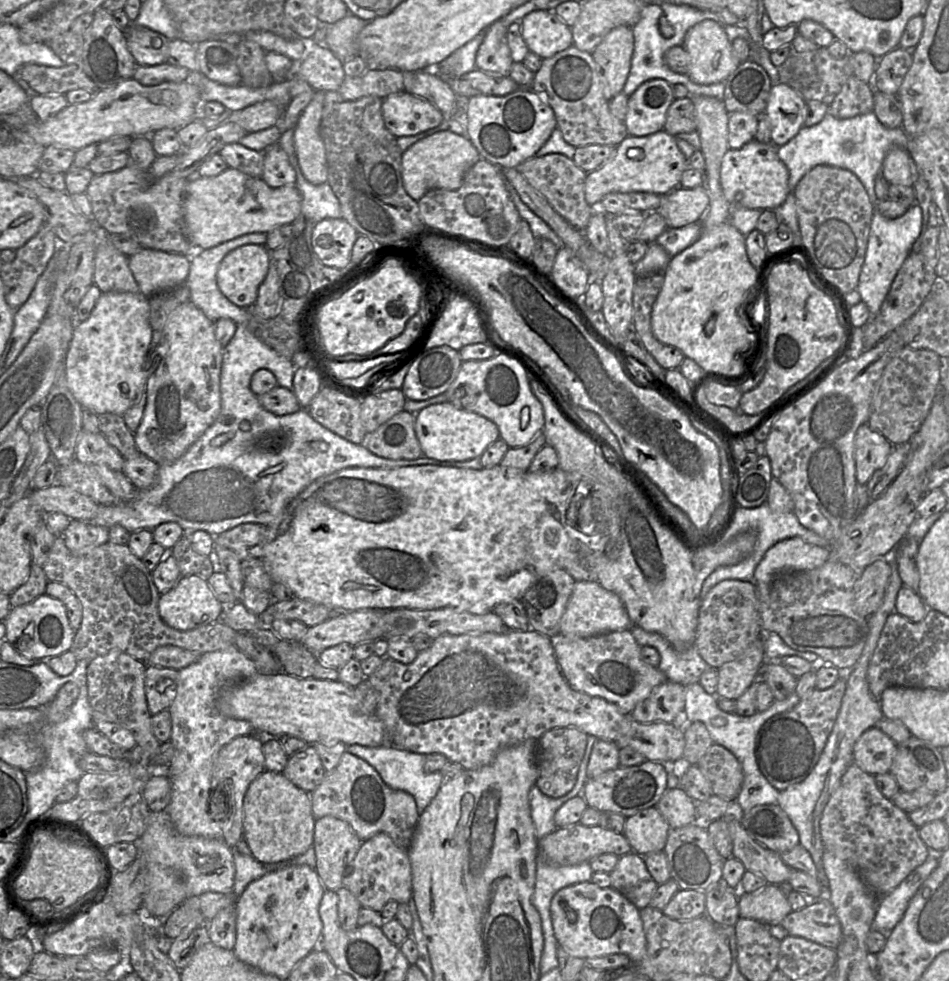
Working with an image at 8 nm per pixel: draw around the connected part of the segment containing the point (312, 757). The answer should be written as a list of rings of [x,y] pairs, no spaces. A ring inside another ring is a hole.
[[[313,745],[289,757],[281,772],[294,785],[307,793],[313,792],[322,782],[326,771]]]

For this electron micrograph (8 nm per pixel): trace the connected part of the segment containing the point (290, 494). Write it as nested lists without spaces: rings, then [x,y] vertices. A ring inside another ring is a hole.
[[[245,234],[215,247],[197,250],[190,256],[189,274],[184,283],[190,291],[190,301],[211,321],[225,318],[237,325],[234,336],[223,349],[218,418],[180,458],[159,466],[158,481],[153,487],[139,490],[137,496],[128,502],[100,505],[96,516],[86,522],[106,528],[120,525],[129,533],[176,522],[185,532],[204,530],[215,537],[244,523],[279,524],[288,504],[298,494],[318,478],[344,468],[420,465],[483,468],[480,457],[465,461],[440,461],[423,455],[415,460],[382,458],[363,445],[354,444],[325,428],[307,409],[278,416],[260,404],[250,388],[251,378],[257,370],[270,370],[279,386],[293,390],[297,368],[291,359],[279,355],[252,334],[249,330],[250,312],[222,294],[216,274],[228,253],[245,244],[265,245],[266,234]]]

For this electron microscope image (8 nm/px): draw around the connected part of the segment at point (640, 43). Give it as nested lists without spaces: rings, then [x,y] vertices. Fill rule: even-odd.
[[[646,4],[641,10],[641,16],[636,25],[632,28],[634,35],[634,51],[632,55],[631,67],[623,91],[627,96],[631,96],[635,90],[644,82],[652,79],[663,79],[669,84],[682,84],[688,91],[689,96],[701,95],[709,96],[723,101],[725,83],[719,82],[709,85],[694,83],[687,74],[672,71],[664,62],[665,52],[676,46],[670,44],[672,37],[664,38],[659,31],[659,18],[663,15],[662,7],[657,4]]]

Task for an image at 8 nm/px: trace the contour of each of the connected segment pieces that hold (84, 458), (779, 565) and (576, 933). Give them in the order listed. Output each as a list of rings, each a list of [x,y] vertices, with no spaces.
[[[85,430],[79,434],[75,459],[84,464],[104,465],[114,471],[123,471],[125,463],[125,458],[101,433],[90,433]]]
[[[799,537],[784,539],[767,550],[754,571],[753,582],[766,584],[780,573],[812,570],[829,558],[828,547],[806,543]]]
[[[590,881],[566,886],[552,897],[550,915],[557,945],[571,956],[588,959],[625,954],[635,963],[644,955],[640,909],[611,887],[601,888]]]

